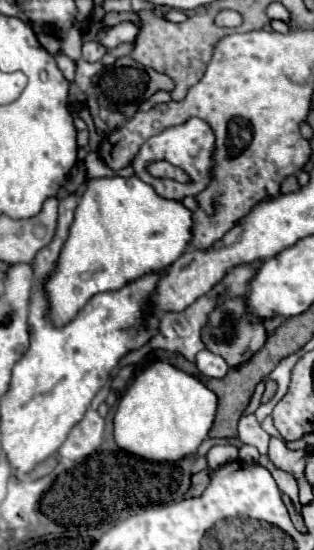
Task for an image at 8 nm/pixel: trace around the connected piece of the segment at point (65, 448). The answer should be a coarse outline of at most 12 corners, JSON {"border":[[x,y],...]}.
{"border":[[88,409],[60,447],[64,459],[84,459],[102,445],[104,419]]}

